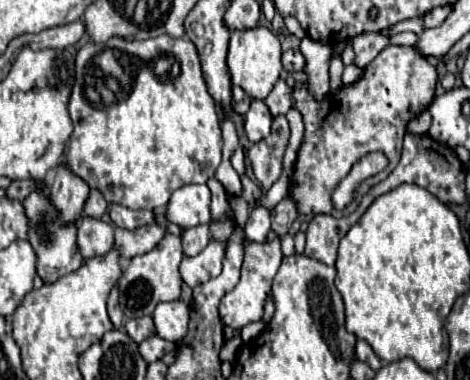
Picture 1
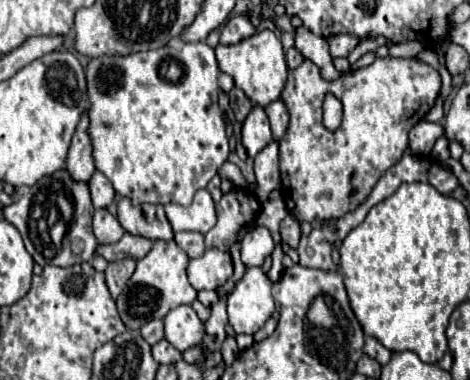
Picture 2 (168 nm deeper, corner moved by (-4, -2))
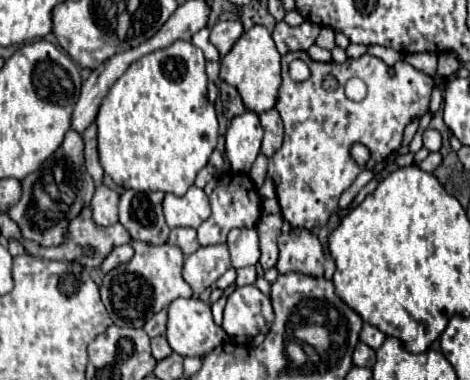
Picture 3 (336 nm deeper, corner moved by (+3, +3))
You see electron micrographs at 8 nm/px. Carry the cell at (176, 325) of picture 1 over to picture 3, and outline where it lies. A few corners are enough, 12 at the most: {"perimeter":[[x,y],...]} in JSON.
{"perimeter":[[208,301],[170,303],[166,339],[182,357],[204,357],[228,335]]}

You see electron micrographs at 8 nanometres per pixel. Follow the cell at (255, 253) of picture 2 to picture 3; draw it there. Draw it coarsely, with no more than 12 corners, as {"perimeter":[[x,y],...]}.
{"perimeter":[[232,229],[228,249],[232,267],[256,265],[256,229]]}

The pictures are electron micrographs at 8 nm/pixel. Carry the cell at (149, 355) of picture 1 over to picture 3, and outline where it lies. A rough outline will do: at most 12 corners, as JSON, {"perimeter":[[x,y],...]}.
{"perimeter":[[164,335],[152,339],[156,361],[168,357],[172,347]]}

